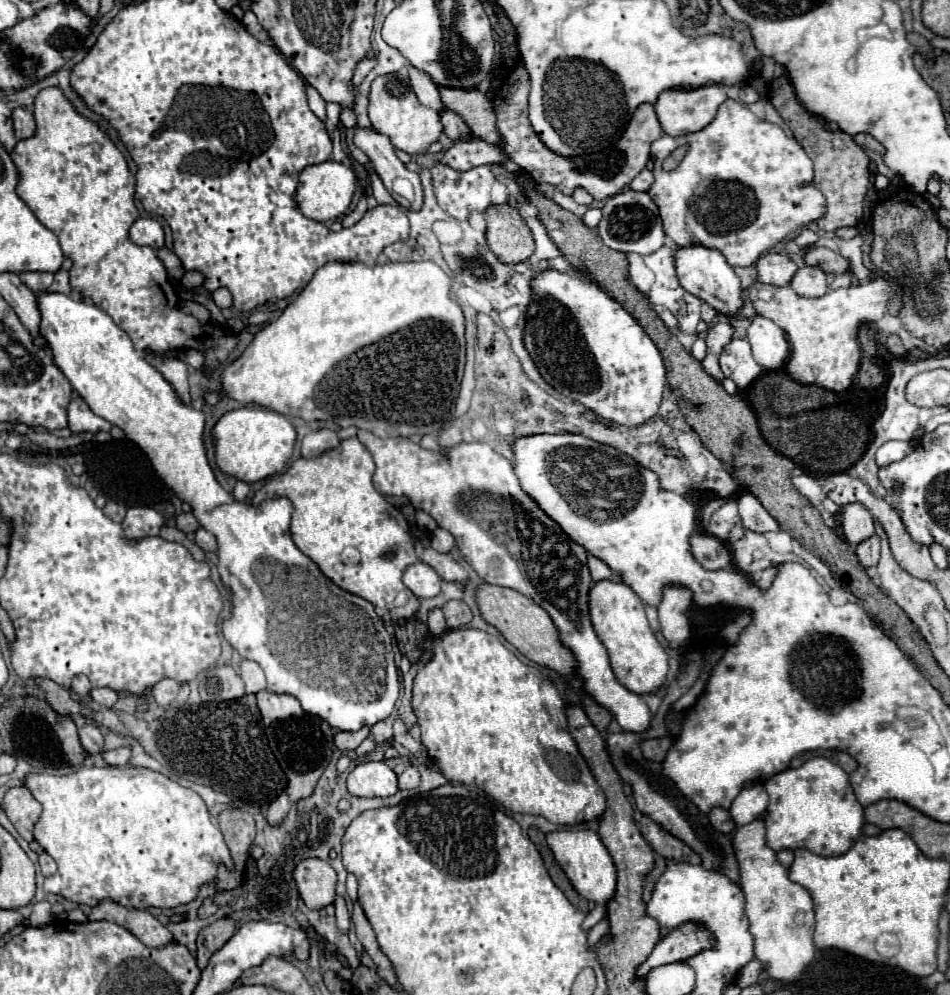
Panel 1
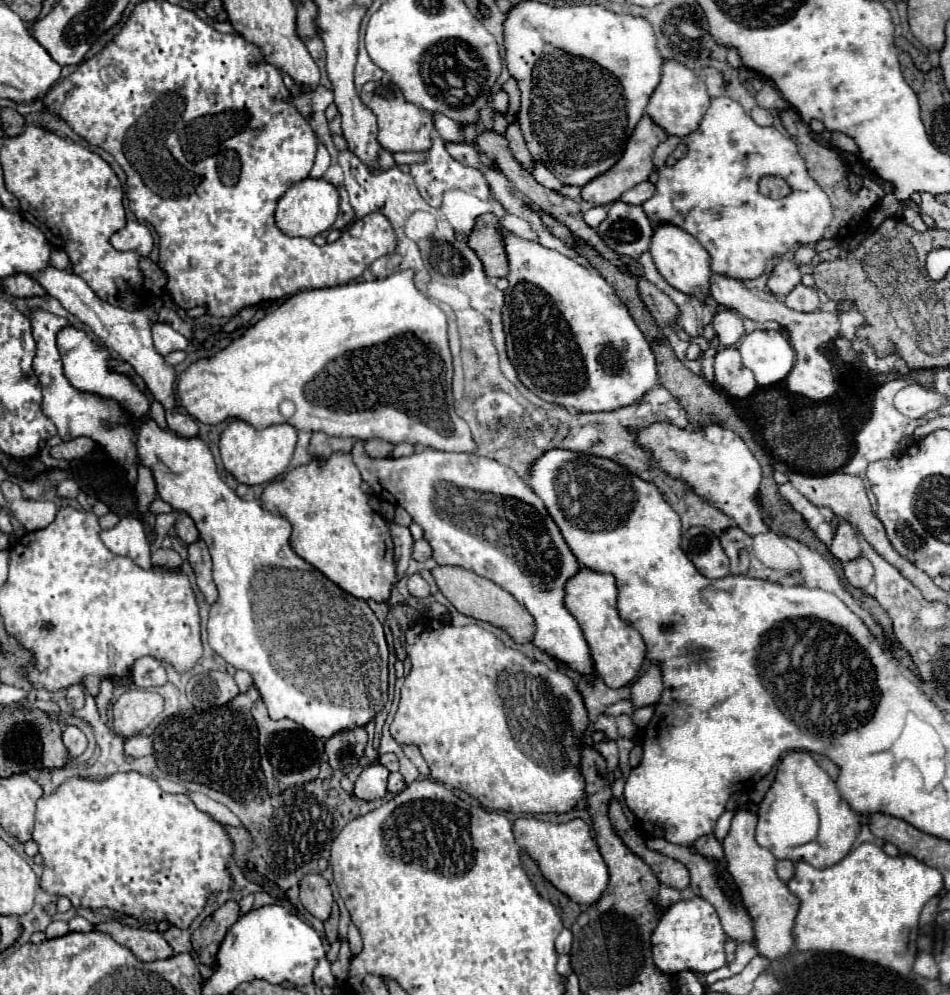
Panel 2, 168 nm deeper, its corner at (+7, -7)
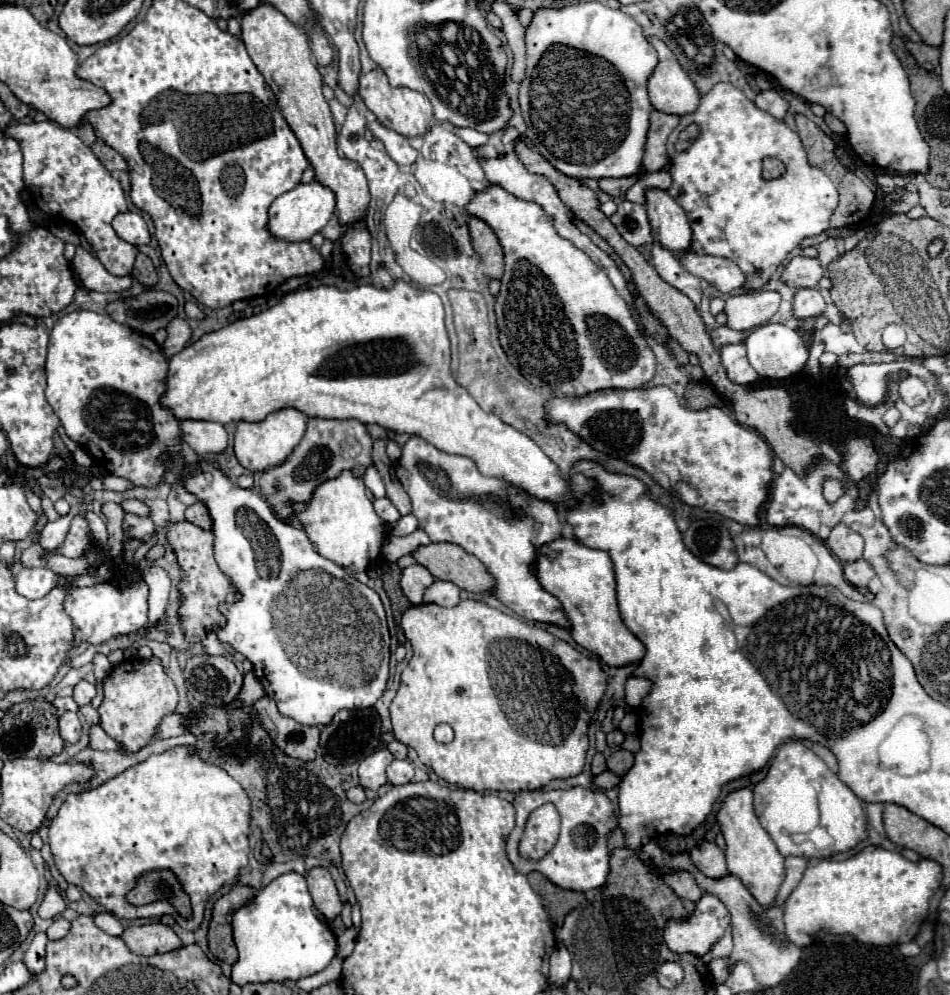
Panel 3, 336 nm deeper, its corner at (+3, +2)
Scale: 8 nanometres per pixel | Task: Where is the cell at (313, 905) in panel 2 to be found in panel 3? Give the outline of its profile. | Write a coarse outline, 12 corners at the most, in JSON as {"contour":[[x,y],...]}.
{"contour":[[315,867],[305,879],[315,907],[331,921],[343,907],[331,873]]}

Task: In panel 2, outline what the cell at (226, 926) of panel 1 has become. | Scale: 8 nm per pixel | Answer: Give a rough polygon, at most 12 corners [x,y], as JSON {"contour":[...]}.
{"contour":[[229,900],[193,932],[203,964],[215,962],[227,930],[241,916]]}

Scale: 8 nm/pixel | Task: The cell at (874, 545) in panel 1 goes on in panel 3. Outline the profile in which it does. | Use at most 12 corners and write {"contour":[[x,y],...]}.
{"contour":[[865,559],[845,563],[847,581],[867,587],[875,569]]}

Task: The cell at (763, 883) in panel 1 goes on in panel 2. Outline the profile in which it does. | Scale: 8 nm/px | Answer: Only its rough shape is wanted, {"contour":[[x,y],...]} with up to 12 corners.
{"contour":[[739,808],[723,840],[727,870],[753,918],[757,952],[793,950],[799,900]]}

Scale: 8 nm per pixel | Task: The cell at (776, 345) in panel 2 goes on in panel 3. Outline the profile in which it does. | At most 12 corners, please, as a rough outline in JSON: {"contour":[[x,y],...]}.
{"contour":[[781,323],[745,339],[753,369],[767,379],[803,371],[809,349]]}

